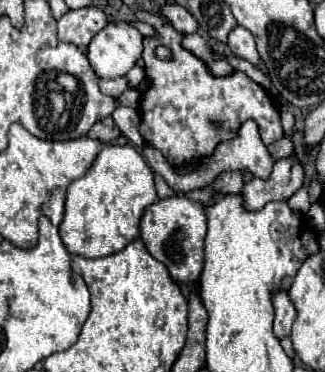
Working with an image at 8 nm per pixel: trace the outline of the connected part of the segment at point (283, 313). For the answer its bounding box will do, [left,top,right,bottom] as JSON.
[273,291,297,339]

